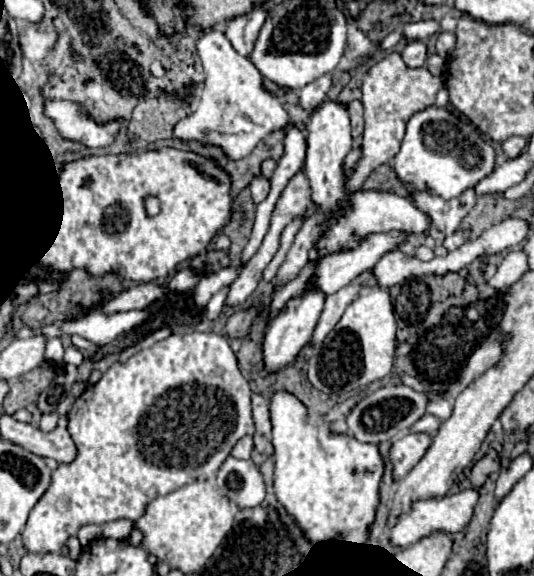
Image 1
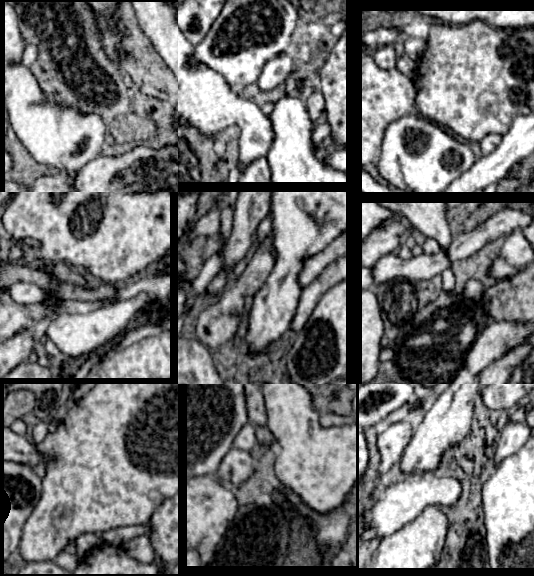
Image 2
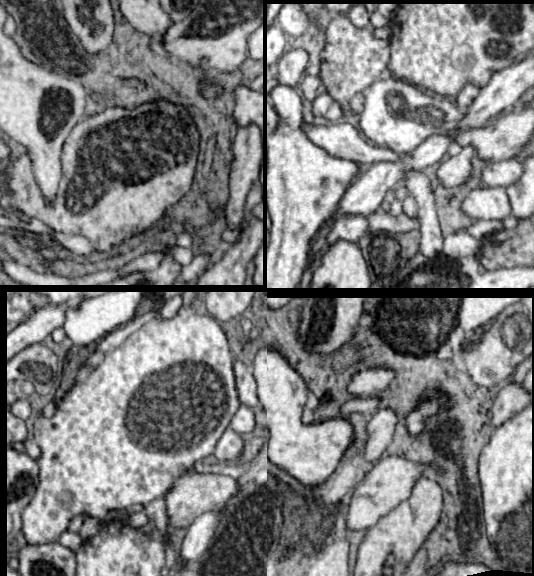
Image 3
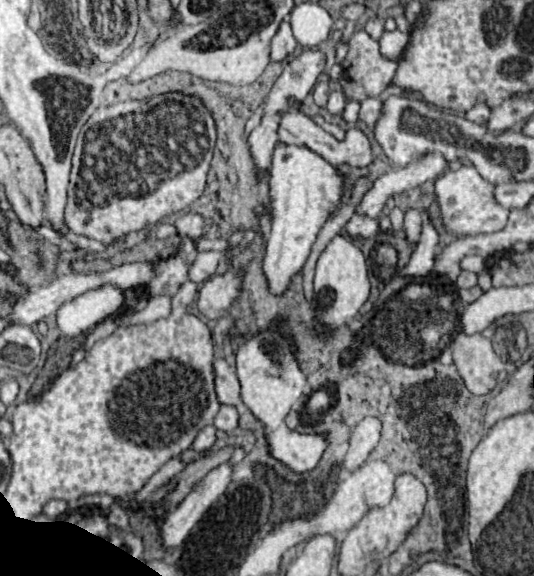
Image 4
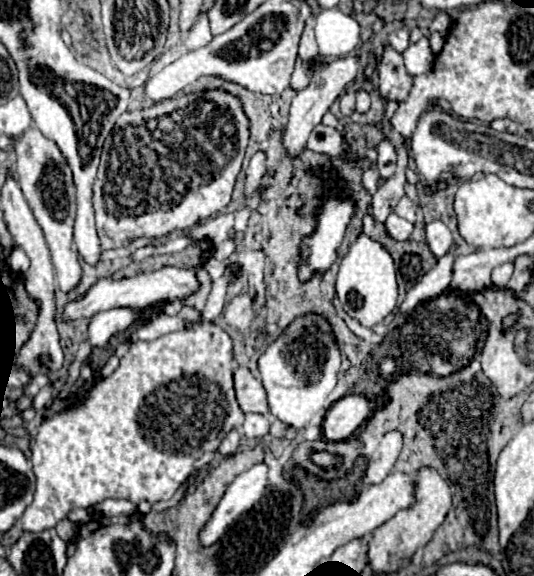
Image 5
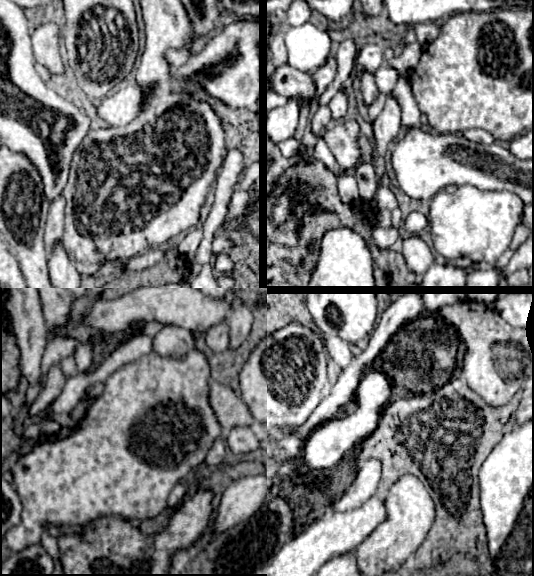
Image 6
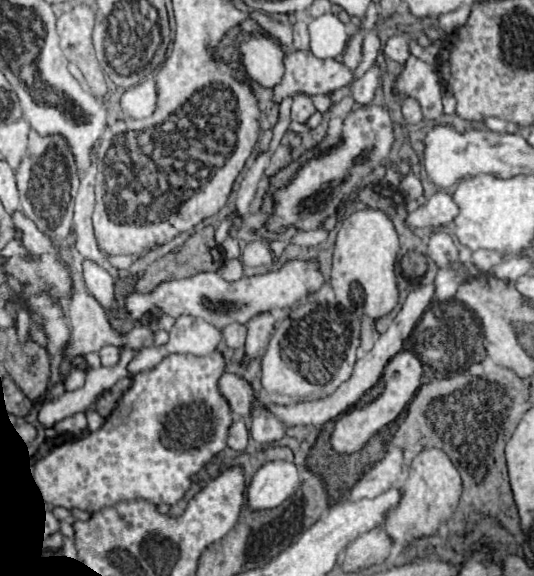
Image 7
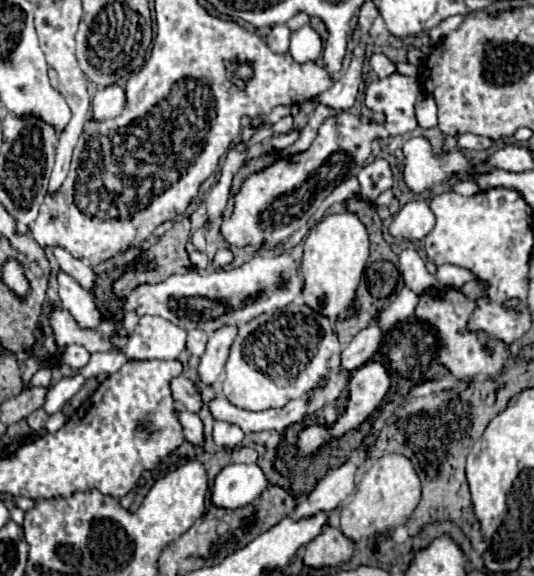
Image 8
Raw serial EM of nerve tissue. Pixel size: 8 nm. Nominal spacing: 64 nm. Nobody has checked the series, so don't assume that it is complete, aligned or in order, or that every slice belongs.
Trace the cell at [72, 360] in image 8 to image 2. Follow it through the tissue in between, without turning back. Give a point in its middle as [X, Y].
[75, 335]

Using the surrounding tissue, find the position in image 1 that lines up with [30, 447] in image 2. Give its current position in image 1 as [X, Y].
[36, 434]

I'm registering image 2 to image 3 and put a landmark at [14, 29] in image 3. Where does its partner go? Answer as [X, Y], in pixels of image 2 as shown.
[40, 56]

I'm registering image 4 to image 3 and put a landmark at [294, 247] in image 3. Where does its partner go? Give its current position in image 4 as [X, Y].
[295, 251]

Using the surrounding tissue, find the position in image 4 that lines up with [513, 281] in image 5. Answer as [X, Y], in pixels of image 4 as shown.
[486, 272]

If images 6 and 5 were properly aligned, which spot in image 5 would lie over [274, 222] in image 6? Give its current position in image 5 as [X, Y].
[296, 207]

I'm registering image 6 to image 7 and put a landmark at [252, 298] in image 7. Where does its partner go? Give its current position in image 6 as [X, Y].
[230, 308]

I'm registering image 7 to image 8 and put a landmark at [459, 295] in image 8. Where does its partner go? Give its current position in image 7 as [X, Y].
[491, 280]

